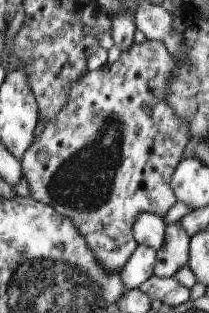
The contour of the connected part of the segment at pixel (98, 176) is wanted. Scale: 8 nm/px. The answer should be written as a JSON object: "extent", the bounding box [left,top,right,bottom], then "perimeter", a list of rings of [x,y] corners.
{"extent":[22,42,191,275],"perimeter":[[[163,42],[134,43],[112,65],[106,63],[97,71],[88,71],[72,83],[68,89],[68,103],[56,119],[44,125],[44,131],[22,157],[22,172],[30,186],[30,196],[52,207],[61,217],[70,219],[84,237],[88,249],[110,275],[120,272],[139,247],[132,232],[136,217],[148,212],[164,219],[178,202],[172,191],[172,175],[191,138],[190,125],[176,115],[166,99],[168,79],[172,83],[176,67],[177,62]]]}

